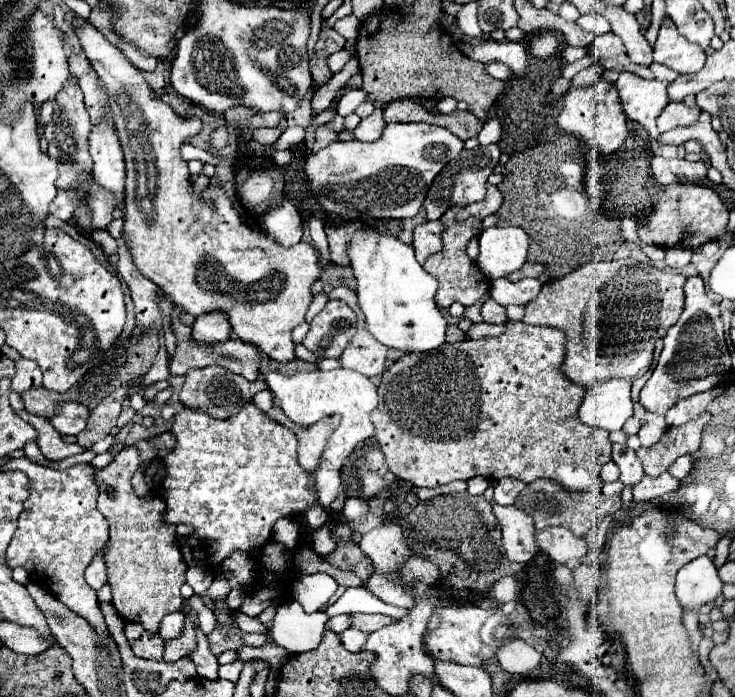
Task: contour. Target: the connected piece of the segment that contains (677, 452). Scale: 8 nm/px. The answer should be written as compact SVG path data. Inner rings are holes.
M704 410L696 420L668 428L662 436L662 442L658 442L656 446L640 448L636 454L644 464L644 472L648 476L660 476L662 472L666 472L666 466L670 466L678 456L694 454L700 448L700 434L708 422L710 412Z

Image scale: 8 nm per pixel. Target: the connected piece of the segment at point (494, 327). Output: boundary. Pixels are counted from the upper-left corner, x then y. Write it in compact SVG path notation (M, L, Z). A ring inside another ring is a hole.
M480 322L480 324L474 324L466 336L472 338L472 340L478 340L478 338L484 338L484 336L498 336L502 334L506 328L506 324L486 324L486 322Z

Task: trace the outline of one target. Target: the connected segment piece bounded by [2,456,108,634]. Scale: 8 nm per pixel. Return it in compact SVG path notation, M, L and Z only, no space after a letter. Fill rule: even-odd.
M26 456L8 460L2 471L22 470L30 478L30 496L18 518L18 530L6 552L10 568L26 568L30 580L46 586L62 604L86 618L98 634L106 634L106 622L98 608L96 592L86 584L84 570L98 550L108 542L108 522L96 508L98 486L90 464L76 464L66 470L52 470L30 462Z

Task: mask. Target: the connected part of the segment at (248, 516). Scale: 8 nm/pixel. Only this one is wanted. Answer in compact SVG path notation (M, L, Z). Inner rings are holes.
M248 402L248 404L240 410L238 416L228 418L228 420L214 420L214 418L208 416L206 412L200 412L200 410L192 410L192 408L182 406L180 412L176 414L176 418L174 418L172 434L176 436L178 444L176 444L176 448L174 448L168 456L162 458L164 468L166 468L166 478L164 478L164 480L160 482L160 486L158 486L158 494L166 500L166 506L168 506L166 522L170 522L170 524L192 524L192 526L196 528L192 536L196 536L196 538L202 542L202 546L204 546L204 550L206 550L206 562L208 562L210 568L220 566L232 552L246 552L246 554L258 558L262 546L264 546L266 542L270 542L270 538L272 538L272 526L274 526L274 522L276 522L278 518L298 516L310 530L318 530L320 526L326 524L328 512L318 504L318 494L316 494L316 490L314 490L312 474L306 472L306 470L302 470L302 466L300 466L298 460L296 460L296 446L298 446L296 436L294 436L288 428L284 428L282 424L278 424L278 422L270 420L266 414L262 414L252 402Z

